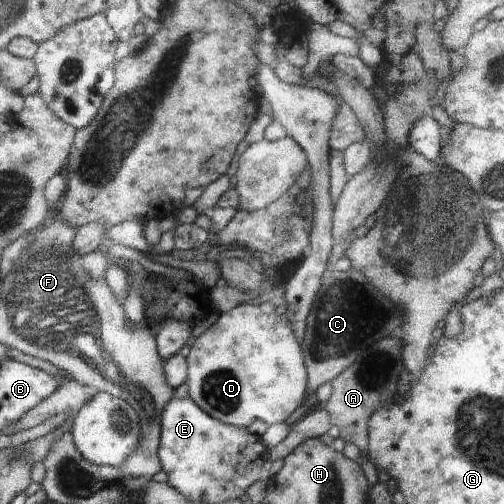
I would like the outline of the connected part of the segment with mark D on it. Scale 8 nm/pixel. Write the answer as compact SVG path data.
M250 304L237 305L199 329L190 345L191 349L186 358L187 397L192 398L192 402L196 402L198 408L203 408L208 416L224 420L226 424L238 428L248 428L254 420L262 420L269 425L280 424L303 404L307 394L307 365L303 345L296 340L288 316L278 313L266 314L259 306Z

